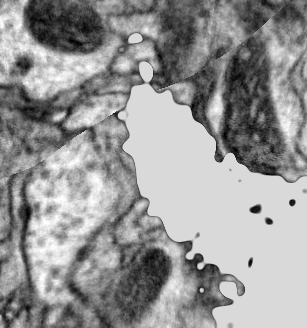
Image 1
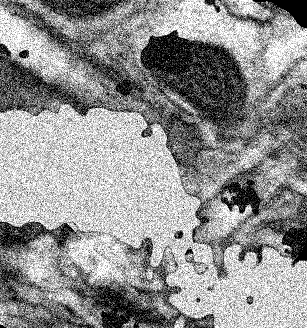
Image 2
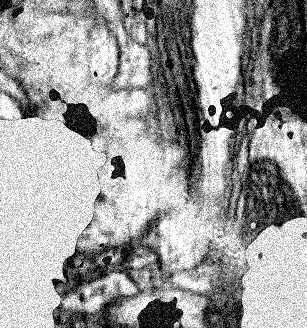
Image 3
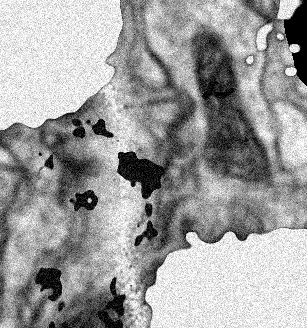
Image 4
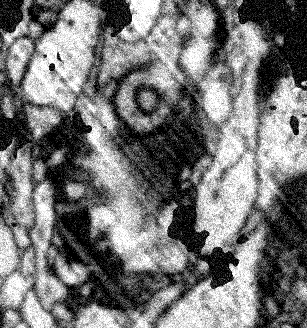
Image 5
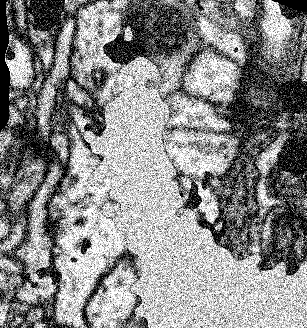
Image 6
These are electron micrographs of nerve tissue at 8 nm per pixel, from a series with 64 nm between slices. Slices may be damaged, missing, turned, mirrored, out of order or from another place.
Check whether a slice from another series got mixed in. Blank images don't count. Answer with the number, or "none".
5

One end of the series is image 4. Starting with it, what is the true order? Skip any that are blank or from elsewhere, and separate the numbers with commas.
4, 1, 6, 2, 3

